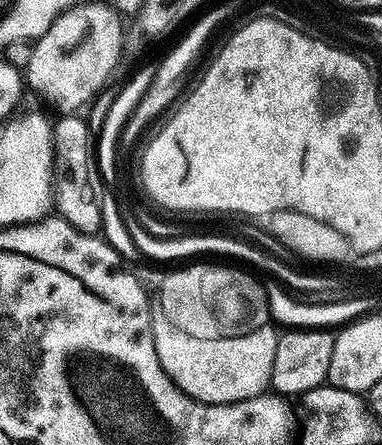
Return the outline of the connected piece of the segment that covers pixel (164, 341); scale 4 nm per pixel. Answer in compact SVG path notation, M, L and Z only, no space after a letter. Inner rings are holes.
M158 310L152 311L151 325L153 326L153 346L157 350L157 358L169 374L169 378L185 395L203 404L232 404L248 400L254 396L264 395L268 391L273 370L273 354L277 354L277 342L280 333L274 327L265 327L255 332L255 335L243 337L238 340L218 339L217 342L209 342L208 339L192 339L192 336L183 335L171 321Z

